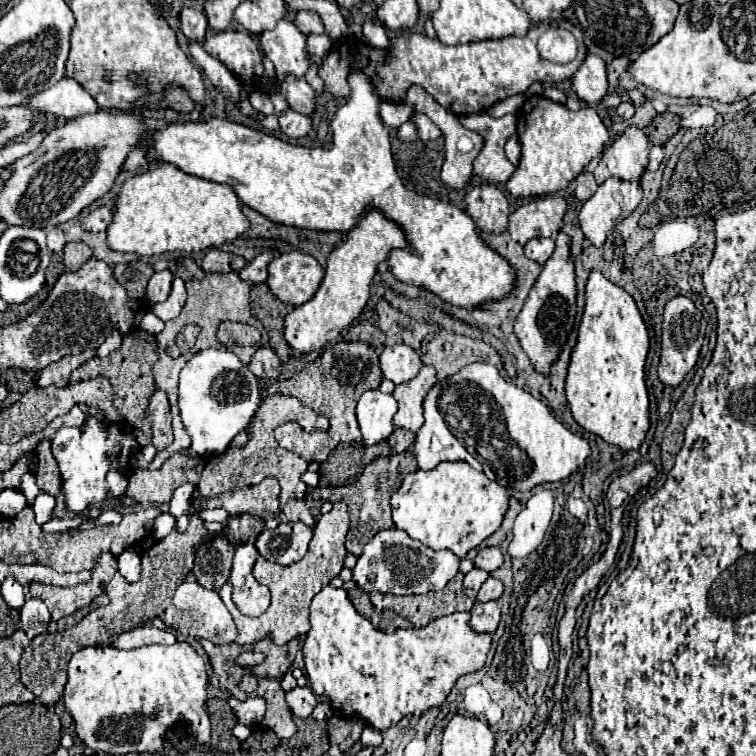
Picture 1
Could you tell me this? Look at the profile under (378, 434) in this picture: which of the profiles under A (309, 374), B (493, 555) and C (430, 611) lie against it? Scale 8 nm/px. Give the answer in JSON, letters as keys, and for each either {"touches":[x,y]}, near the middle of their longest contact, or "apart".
{"A":{"touches":[356,405]},"B":"apart","C":"apart"}

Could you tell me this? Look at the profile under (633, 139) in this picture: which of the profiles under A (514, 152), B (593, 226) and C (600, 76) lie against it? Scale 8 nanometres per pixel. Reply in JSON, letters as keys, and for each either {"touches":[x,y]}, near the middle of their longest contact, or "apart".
{"A":"apart","B":{"touches":[619,179]},"C":"apart"}

